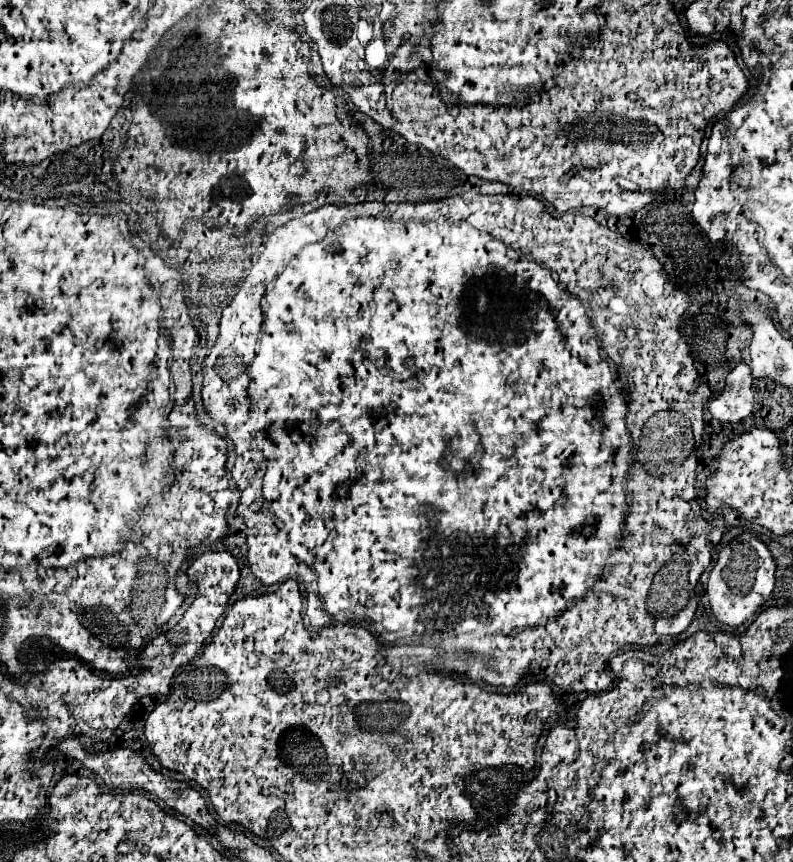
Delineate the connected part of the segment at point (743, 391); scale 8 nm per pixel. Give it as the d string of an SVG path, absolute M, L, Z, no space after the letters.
M739 363L725 379L725 391L709 403L709 411L723 423L739 423L753 411L753 377L745 363Z

